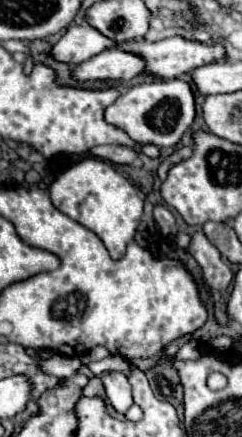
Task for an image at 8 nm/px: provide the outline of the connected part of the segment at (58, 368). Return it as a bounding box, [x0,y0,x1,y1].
[39,355,83,379]

